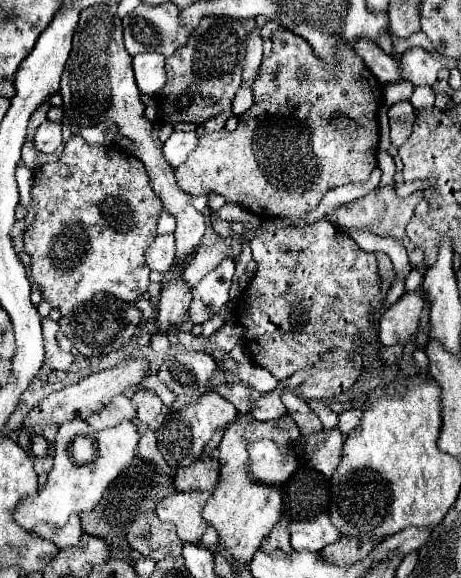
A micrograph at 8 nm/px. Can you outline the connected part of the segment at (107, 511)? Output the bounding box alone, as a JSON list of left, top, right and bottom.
[80,456,176,562]

